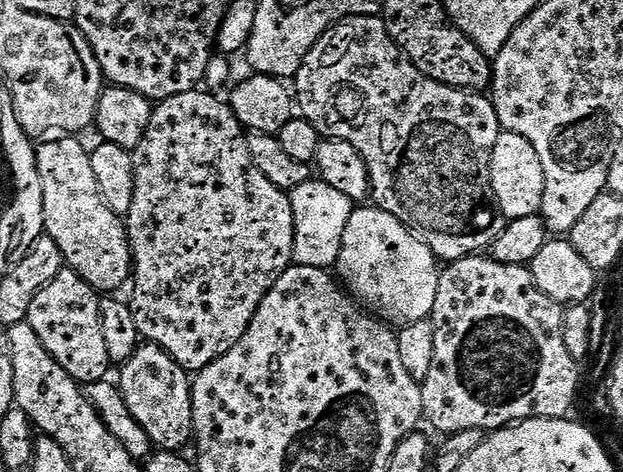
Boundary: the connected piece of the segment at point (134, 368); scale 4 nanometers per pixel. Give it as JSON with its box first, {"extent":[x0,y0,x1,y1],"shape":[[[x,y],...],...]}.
{"extent":[117,343,193,452],"shape":[[[140,343],[139,349],[126,364],[118,369],[117,383],[129,406],[129,414],[141,422],[152,445],[165,452],[179,452],[193,440],[193,402],[191,401],[192,377],[164,348],[156,344]]]}

